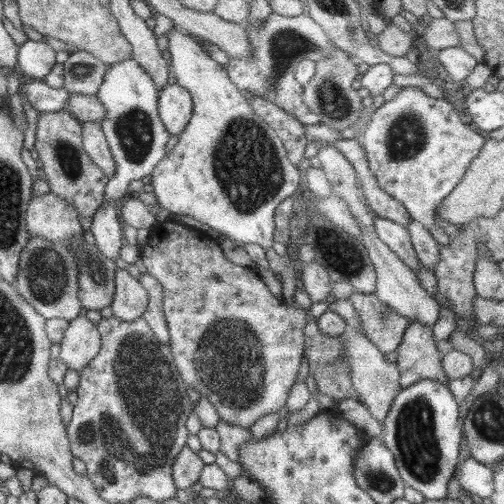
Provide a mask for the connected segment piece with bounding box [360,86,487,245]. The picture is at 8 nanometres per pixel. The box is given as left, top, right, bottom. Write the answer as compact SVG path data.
M410 86L400 87L396 97L386 101L379 109L369 111L362 126L360 141L365 149L369 169L376 177L380 188L404 206L410 219L421 222L433 234L437 243L449 245L451 238L435 221L434 211L461 181L468 165L479 156L480 149L487 139L462 121L461 115L458 115L452 103L443 98L430 97L416 86Z

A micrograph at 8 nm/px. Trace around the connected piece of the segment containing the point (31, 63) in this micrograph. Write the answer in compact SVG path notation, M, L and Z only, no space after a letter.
M28 39L18 47L20 70L37 81L44 80L52 71L55 61L55 51L46 42Z

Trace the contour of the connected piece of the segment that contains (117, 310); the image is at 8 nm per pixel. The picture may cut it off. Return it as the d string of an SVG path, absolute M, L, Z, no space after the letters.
M125 269L115 272L115 293L110 308L116 318L130 322L140 318L147 309L149 296L141 282Z

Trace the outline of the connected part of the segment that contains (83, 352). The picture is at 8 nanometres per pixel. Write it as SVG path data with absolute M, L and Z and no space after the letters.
M76 317L69 321L60 343L59 357L69 370L80 373L100 350L100 331L86 317Z

